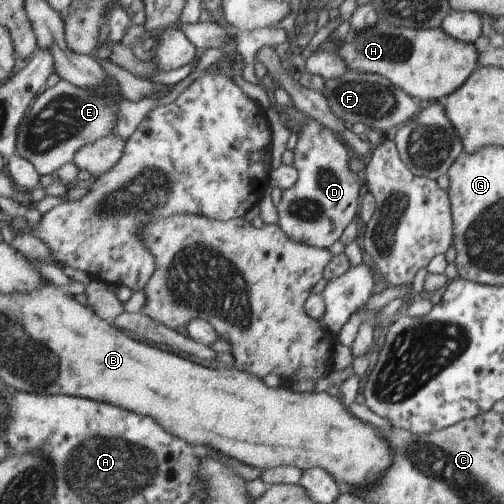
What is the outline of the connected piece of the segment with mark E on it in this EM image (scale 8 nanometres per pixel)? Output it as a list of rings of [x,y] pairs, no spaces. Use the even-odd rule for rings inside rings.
[[[111,77],[104,93],[60,80],[57,85],[43,90],[35,97],[34,104],[26,112],[18,130],[16,151],[22,159],[33,165],[39,175],[54,175],[59,166],[74,160],[74,154],[83,145],[111,134],[118,114],[118,104],[114,101],[116,97],[123,98],[117,82]]]

